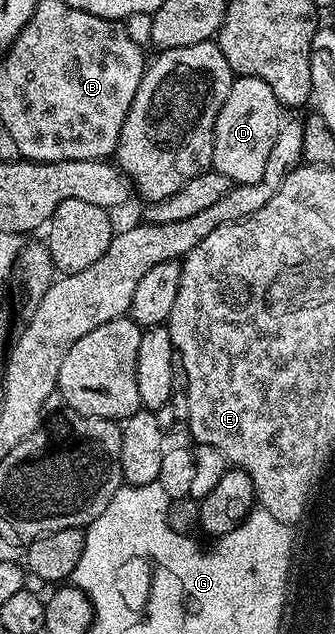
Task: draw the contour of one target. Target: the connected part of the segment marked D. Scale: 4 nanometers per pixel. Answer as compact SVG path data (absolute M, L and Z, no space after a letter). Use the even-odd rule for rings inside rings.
M246 75L234 78L227 101L223 101L215 121L212 170L223 173L223 177L227 177L233 185L258 183L267 169L271 145L275 145L277 131L281 128L281 114L281 102L267 81Z

